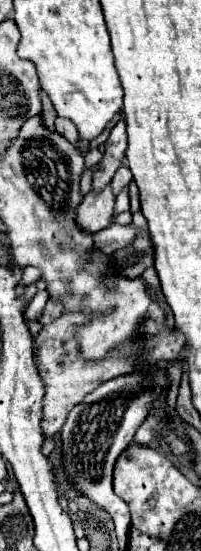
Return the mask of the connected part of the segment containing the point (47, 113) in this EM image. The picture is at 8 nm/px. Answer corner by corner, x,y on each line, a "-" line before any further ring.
42,92
42,118
44,118
44,122
46,122
46,126
50,126
50,128
54,128
54,120
56,120
56,112
54,112
54,108
52,108
52,104
50,104
50,98

